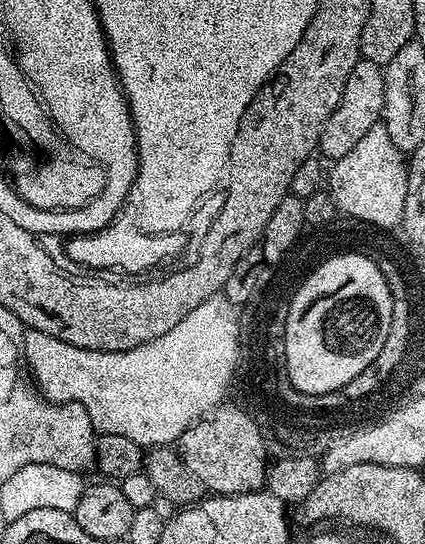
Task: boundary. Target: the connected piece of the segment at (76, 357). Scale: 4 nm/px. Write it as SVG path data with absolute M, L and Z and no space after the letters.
M218 295L199 303L191 315L183 315L167 335L159 335L146 345L135 347L131 351L119 351L118 353L104 353L103 351L91 351L83 347L75 347L71 343L63 343L63 339L55 339L55 335L47 335L43 331L35 331L31 328L25 330L25 364L29 366L29 372L42 397L48 401L74 401L79 403L91 415L91 423L98 434L110 433L111 435L123 435L127 439L135 439L142 447L169 447L174 443L180 442L180 439L191 426L193 426L200 417L207 413L212 413L221 403L217 400L220 397L222 389L225 389L225 383L229 380L230 370L233 369L233 353L237 353L236 346L243 335L243 322L237 318L239 313L238 306L232 305L225 296Z

